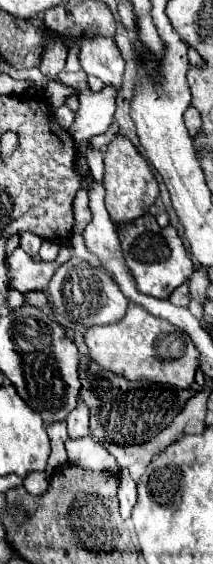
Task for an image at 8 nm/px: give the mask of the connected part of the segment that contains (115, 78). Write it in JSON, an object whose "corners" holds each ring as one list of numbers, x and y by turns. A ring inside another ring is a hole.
{"corners":[[83,36,81,38,81,66,89,76,101,78,105,84,121,86,125,62,119,54,119,48,113,38,107,36]]}

